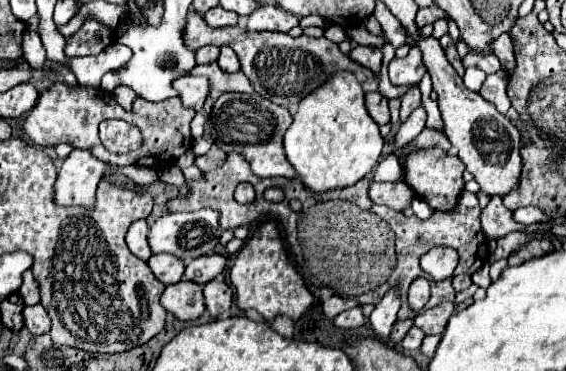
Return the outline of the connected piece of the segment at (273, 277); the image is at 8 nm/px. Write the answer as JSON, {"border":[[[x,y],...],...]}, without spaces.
{"border":[[[274,220],[262,222],[256,232],[248,238],[246,246],[240,248],[234,266],[230,270],[230,282],[236,288],[236,304],[240,310],[256,310],[266,320],[272,320],[278,314],[286,314],[292,320],[298,320],[310,306],[314,296],[306,288],[302,276],[296,272],[288,258],[286,244],[280,236],[280,230]]]}

